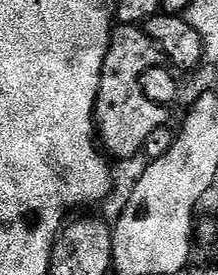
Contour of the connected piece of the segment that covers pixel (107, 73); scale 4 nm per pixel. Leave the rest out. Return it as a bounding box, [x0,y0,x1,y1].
[95,25,170,158]

